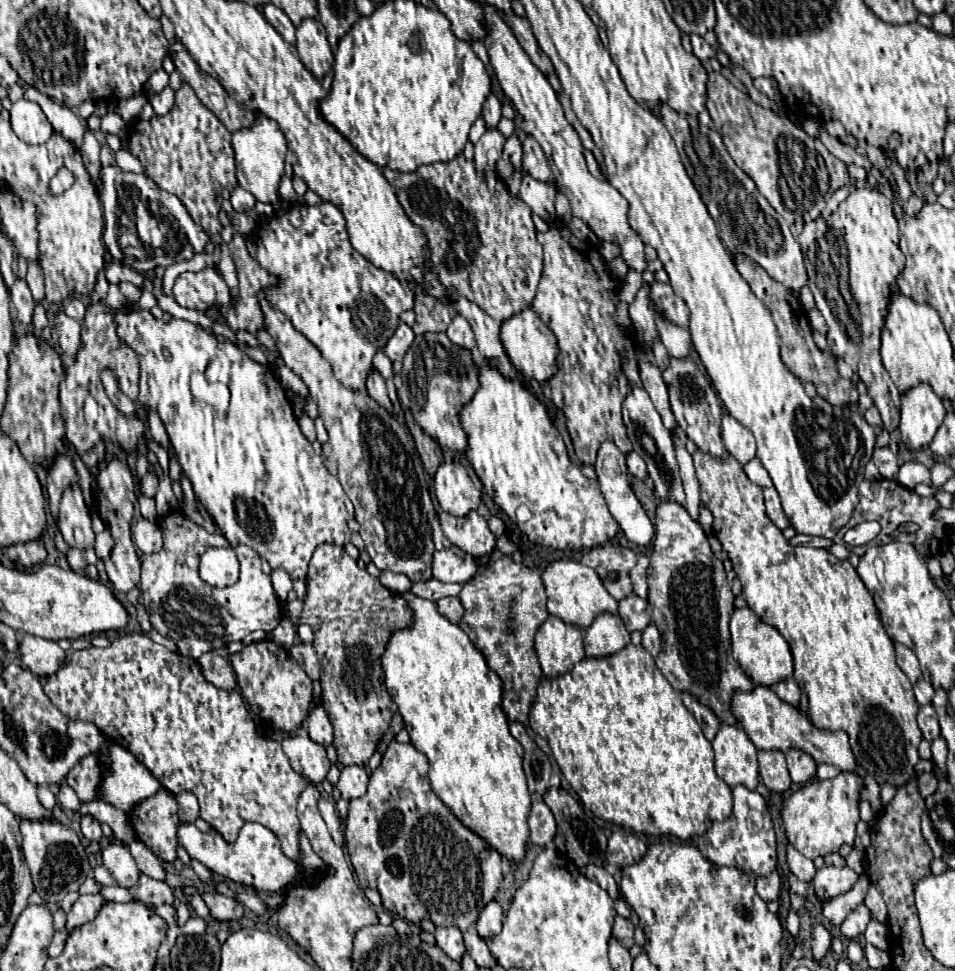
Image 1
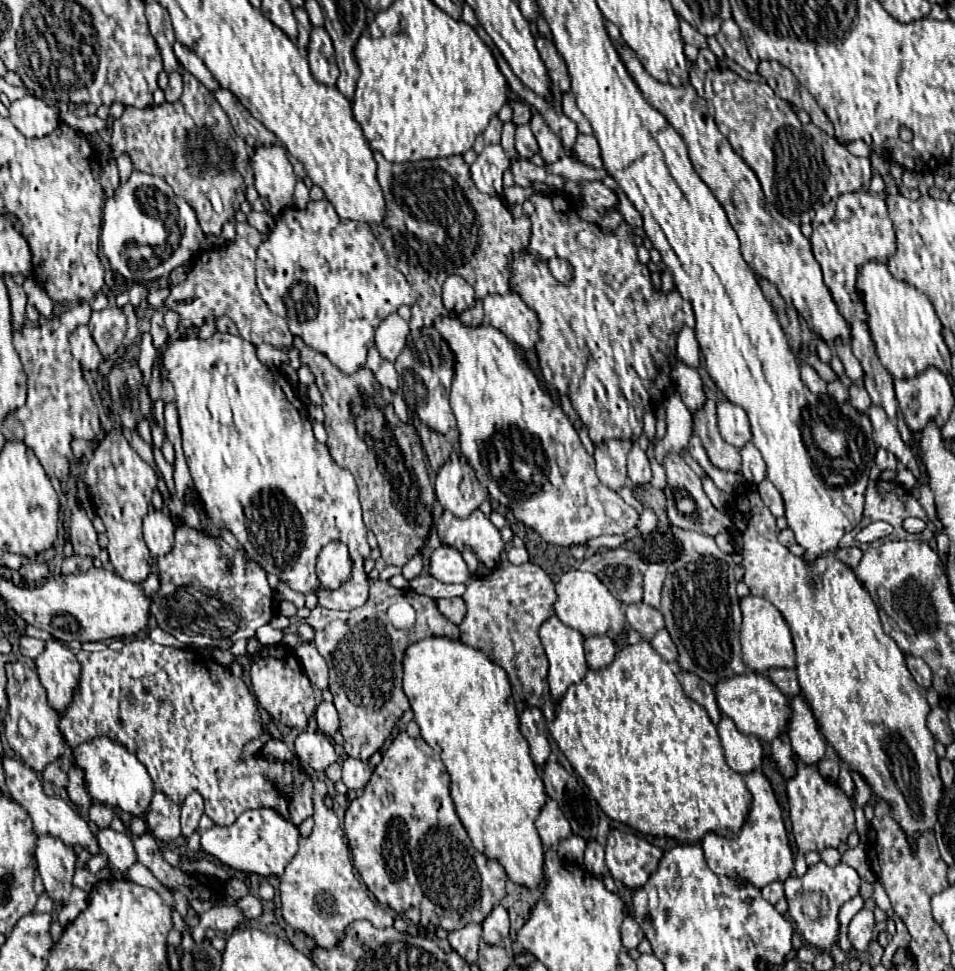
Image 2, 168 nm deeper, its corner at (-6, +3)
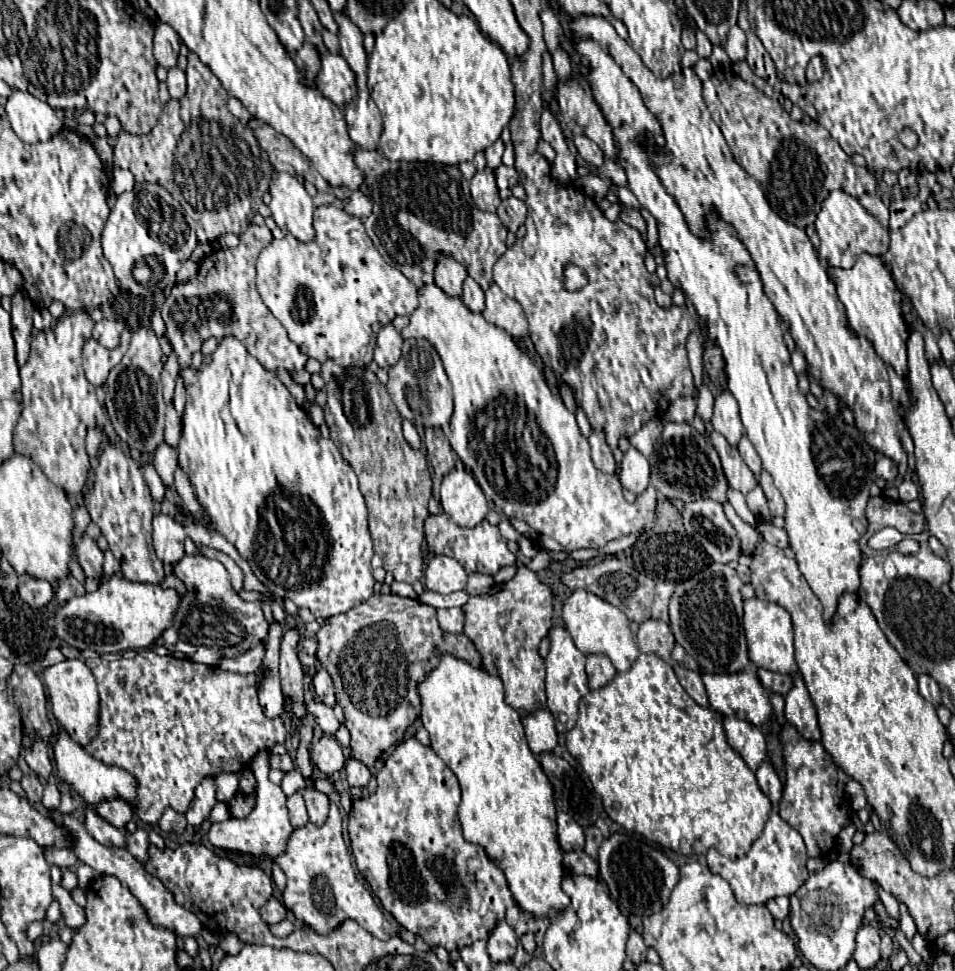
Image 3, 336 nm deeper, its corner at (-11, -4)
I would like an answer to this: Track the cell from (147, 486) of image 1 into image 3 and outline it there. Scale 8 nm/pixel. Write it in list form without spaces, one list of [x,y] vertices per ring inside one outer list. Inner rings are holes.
[[[115,444],[105,446],[99,456],[87,510],[91,520],[107,538],[109,550],[121,564],[125,580],[159,584],[164,579],[163,563],[157,558],[152,546],[153,498],[143,478],[143,464],[135,462]]]

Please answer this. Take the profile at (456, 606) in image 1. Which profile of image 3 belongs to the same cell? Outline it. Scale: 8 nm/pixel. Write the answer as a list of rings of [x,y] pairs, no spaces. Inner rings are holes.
[[[445,608],[445,610],[437,610],[437,618],[439,618],[439,626],[441,626],[445,632],[451,632],[451,634],[463,632],[465,614],[463,614],[461,608]]]

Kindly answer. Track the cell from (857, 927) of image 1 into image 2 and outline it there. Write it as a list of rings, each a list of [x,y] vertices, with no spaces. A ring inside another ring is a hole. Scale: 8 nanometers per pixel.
[[[862,909],[854,915],[854,919],[848,925],[848,939],[856,951],[866,951],[872,941],[872,929],[874,929],[874,915],[868,909]]]

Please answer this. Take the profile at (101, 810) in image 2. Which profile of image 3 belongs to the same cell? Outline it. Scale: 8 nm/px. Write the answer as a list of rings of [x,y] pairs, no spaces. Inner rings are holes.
[[[117,798],[117,800],[109,800],[109,802],[101,802],[97,806],[97,814],[101,818],[105,818],[109,824],[113,824],[115,828],[123,830],[125,824],[133,818],[133,808],[125,800]]]

